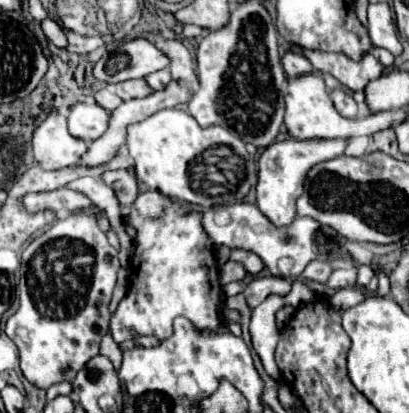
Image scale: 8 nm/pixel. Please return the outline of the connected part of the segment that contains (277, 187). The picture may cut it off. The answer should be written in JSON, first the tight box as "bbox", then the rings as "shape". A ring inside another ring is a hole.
{"bbox":[256,140,346,226],"shape":[[[282,140],[272,142],[258,158],[258,184],[256,206],[276,226],[288,226],[296,216],[296,200],[304,190],[304,178],[314,164],[332,160],[344,152],[346,140]]]}

